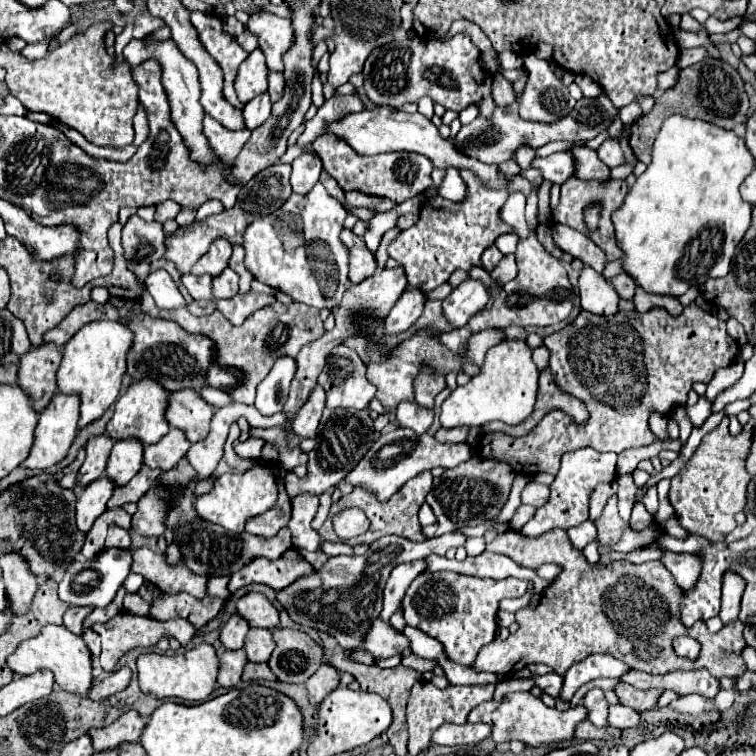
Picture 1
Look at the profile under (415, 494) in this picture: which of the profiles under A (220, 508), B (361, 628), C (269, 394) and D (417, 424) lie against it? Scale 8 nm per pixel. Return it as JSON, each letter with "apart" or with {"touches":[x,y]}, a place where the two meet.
{"A":"apart","B":{"touches":[398,536]},"C":"apart","D":"apart"}

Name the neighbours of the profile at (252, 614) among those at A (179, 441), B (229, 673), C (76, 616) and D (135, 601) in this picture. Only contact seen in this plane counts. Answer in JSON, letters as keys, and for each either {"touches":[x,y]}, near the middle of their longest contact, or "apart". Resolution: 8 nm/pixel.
{"A":"apart","B":"apart","C":"apart","D":"apart"}

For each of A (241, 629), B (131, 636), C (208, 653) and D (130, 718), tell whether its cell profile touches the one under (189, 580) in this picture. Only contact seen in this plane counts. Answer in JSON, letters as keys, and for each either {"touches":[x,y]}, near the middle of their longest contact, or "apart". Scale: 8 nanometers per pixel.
{"A":"apart","B":"apart","C":"apart","D":"apart"}

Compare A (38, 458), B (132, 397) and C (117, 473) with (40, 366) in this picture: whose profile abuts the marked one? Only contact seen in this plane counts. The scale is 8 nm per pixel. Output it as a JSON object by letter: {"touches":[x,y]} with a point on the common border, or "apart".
{"A":{"touches":[48,403]},"B":"apart","C":"apart"}

